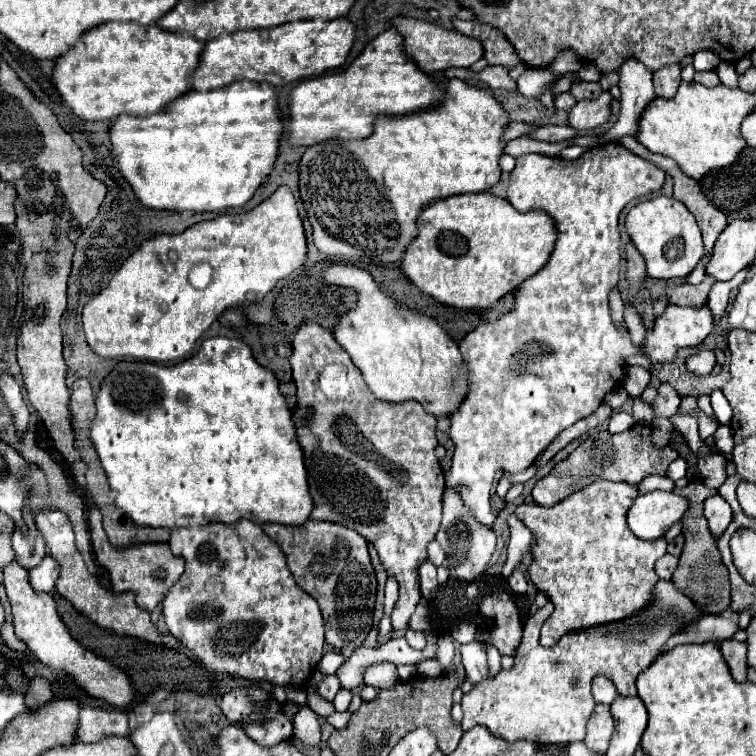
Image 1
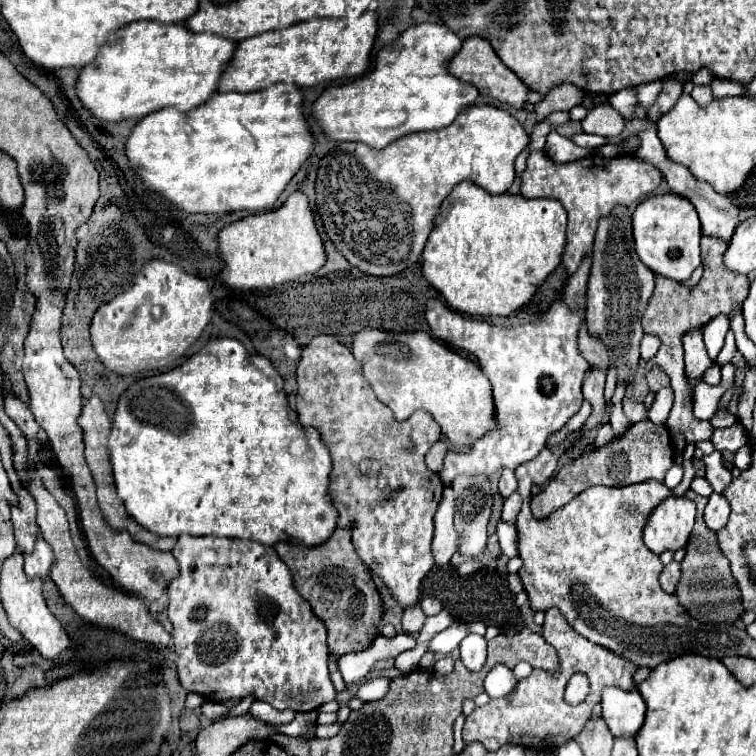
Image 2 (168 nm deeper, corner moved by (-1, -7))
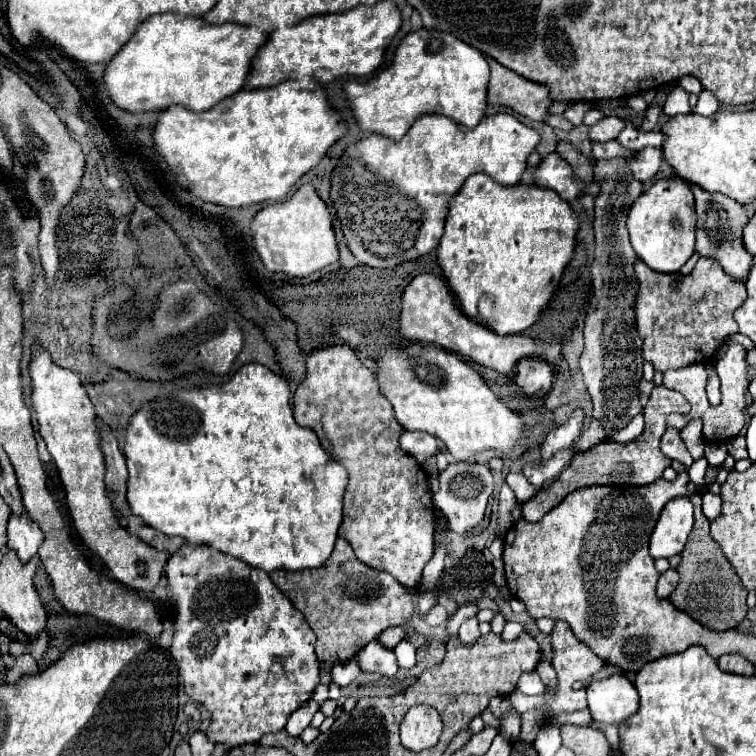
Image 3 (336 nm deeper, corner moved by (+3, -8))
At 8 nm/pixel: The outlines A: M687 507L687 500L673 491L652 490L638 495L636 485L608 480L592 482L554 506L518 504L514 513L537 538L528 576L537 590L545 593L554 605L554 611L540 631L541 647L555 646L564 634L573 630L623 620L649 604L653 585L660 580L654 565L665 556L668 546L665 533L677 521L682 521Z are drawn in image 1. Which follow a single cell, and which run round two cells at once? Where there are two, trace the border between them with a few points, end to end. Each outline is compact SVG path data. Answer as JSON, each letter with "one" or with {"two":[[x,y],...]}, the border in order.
{"A":{"two":[[638,495],[625,513],[623,519],[626,526],[642,539],[663,537]]}}

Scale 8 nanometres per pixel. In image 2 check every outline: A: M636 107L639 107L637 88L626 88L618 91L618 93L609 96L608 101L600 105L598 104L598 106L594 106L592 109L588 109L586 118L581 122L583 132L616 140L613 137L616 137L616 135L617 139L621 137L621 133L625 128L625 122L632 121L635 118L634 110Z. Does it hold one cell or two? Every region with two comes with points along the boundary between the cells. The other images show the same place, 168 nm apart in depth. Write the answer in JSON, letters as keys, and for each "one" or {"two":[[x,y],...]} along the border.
{"A":{"two":[[608,100],[609,104],[625,121]]}}

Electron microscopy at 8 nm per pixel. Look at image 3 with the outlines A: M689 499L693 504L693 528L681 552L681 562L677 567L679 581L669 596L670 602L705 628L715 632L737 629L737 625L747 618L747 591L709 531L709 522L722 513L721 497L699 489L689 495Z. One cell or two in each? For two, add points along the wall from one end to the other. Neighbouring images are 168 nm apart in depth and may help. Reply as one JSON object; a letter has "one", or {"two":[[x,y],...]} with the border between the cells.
{"A":{"two":[[702,491],[702,513],[709,521]]}}

